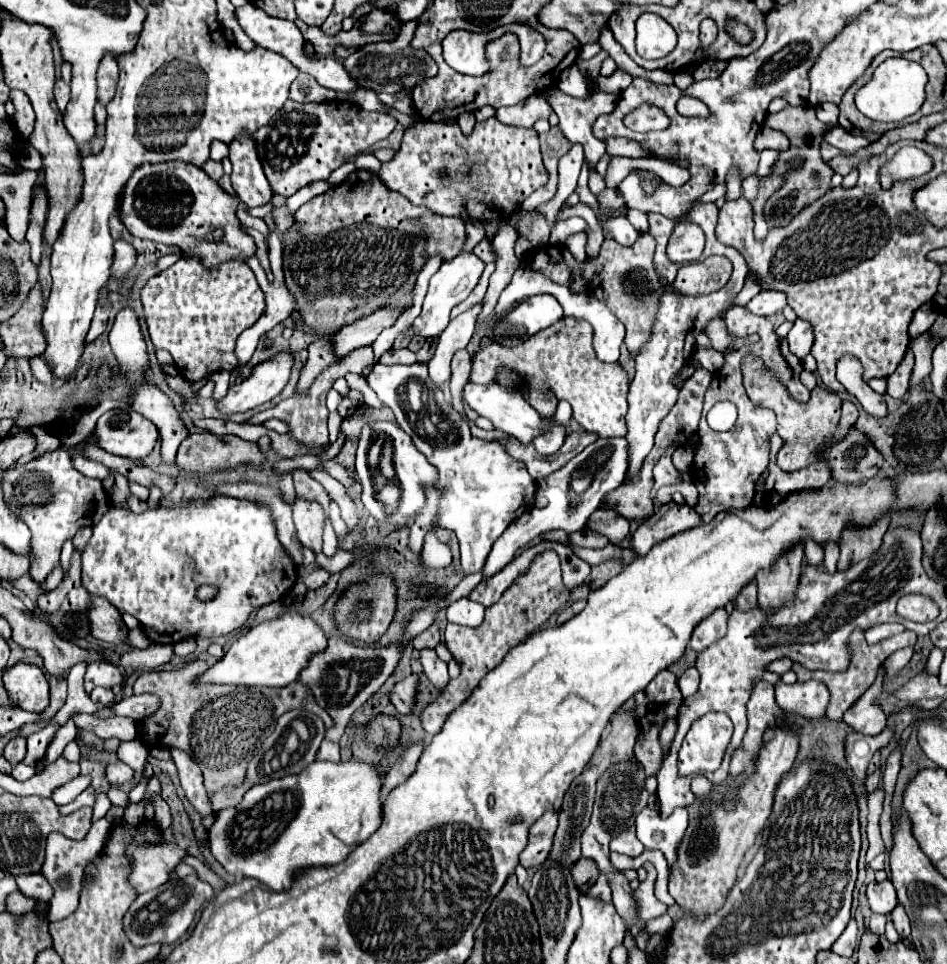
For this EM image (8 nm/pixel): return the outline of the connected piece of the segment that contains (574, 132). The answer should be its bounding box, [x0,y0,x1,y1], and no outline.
[547,89,617,171]

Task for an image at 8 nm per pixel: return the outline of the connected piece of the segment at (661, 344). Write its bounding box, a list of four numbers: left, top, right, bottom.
[627,203,747,475]

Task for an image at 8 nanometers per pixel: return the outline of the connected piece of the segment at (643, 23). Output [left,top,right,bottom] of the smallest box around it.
[637,13,677,59]

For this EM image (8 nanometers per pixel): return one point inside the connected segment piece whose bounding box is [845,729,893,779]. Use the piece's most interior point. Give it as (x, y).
(859, 748)

